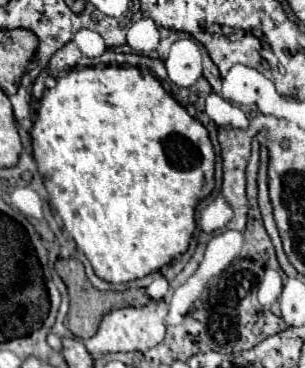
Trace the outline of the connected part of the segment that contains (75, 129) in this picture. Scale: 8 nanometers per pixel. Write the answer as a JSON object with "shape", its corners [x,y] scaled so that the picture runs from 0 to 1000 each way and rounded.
{"shape":[[[295,179],[295,185],[230,190],[210,212],[190,212],[184,234],[151,245],[151,255],[138,261],[131,299],[125,299],[125,315],[98,353],[98,370],[105,370],[111,435],[125,440],[125,462],[144,478],[164,560],[203,592],[210,625],[223,625],[223,636],[249,658],[256,679],[275,685],[275,696],[302,717],[321,755],[367,766],[367,772],[400,772],[400,766],[426,766],[446,755],[472,755],[492,739],[511,739],[531,723],[544,723],[551,712],[564,712],[584,690],[603,690],[616,679],[616,663],[643,625],[636,565],[702,511],[702,408],[695,408],[695,386],[682,375],[682,353],[649,326],[636,326],[525,234],[525,223],[492,196],[466,196],[459,185],[426,185],[426,179],[341,179],[341,185]]]}

